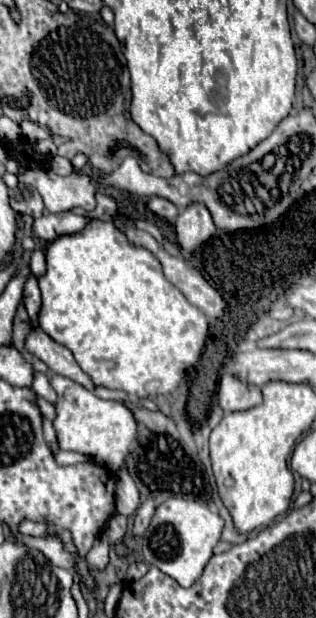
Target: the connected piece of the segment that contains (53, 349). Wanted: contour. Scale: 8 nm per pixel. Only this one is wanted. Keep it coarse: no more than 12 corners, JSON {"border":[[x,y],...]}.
{"border":[[38,327],[26,337],[26,349],[54,373],[92,391],[96,385],[80,369],[70,349]]}

